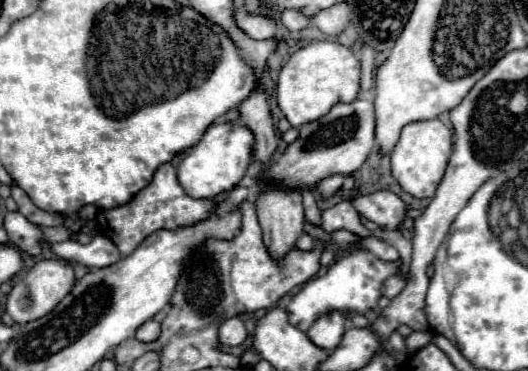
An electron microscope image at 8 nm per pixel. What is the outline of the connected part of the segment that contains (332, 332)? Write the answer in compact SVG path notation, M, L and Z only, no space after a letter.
M330 312L330 314L324 314L322 318L318 318L306 334L318 348L330 352L342 340L342 334L346 328L348 328L348 316L344 316L340 312Z

